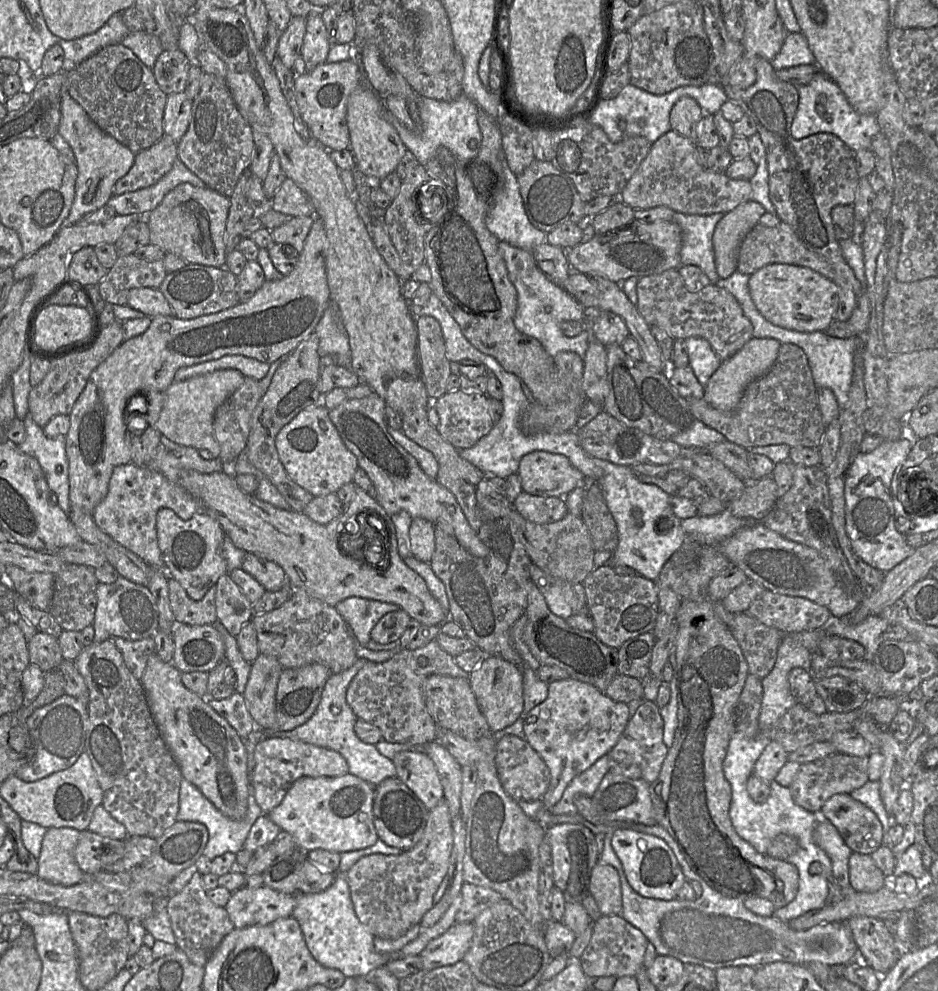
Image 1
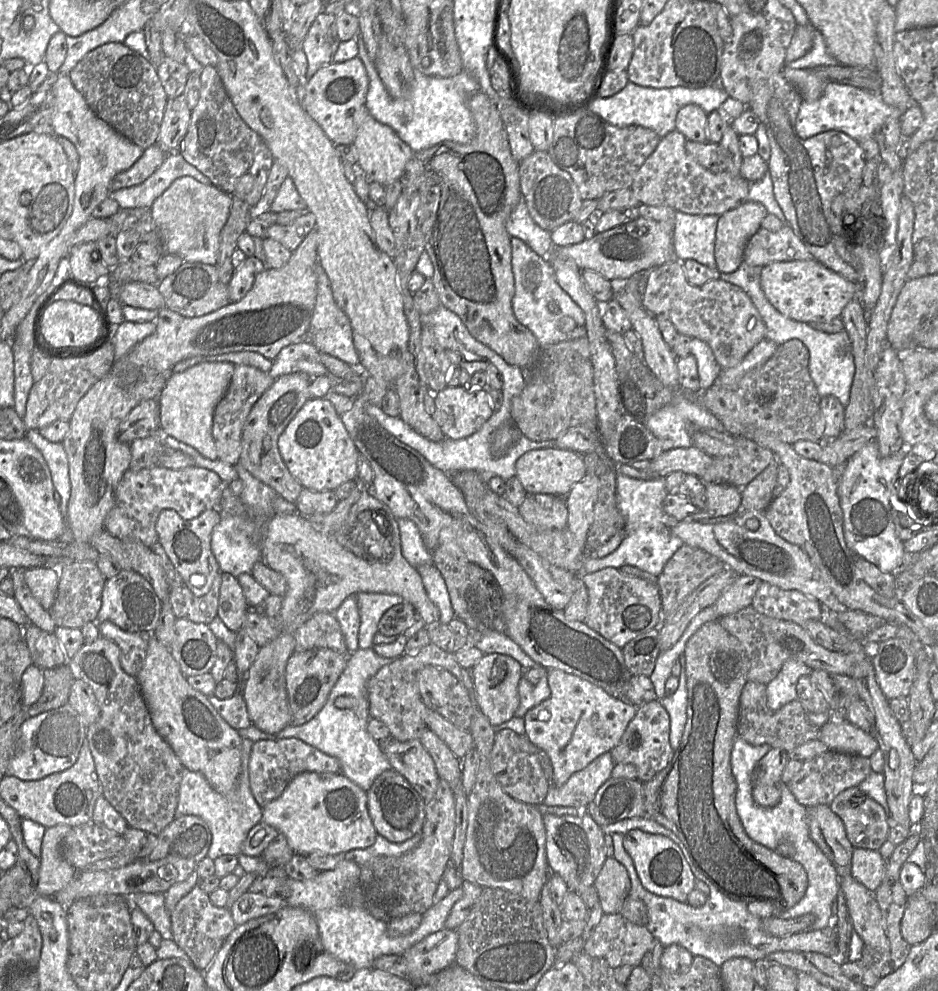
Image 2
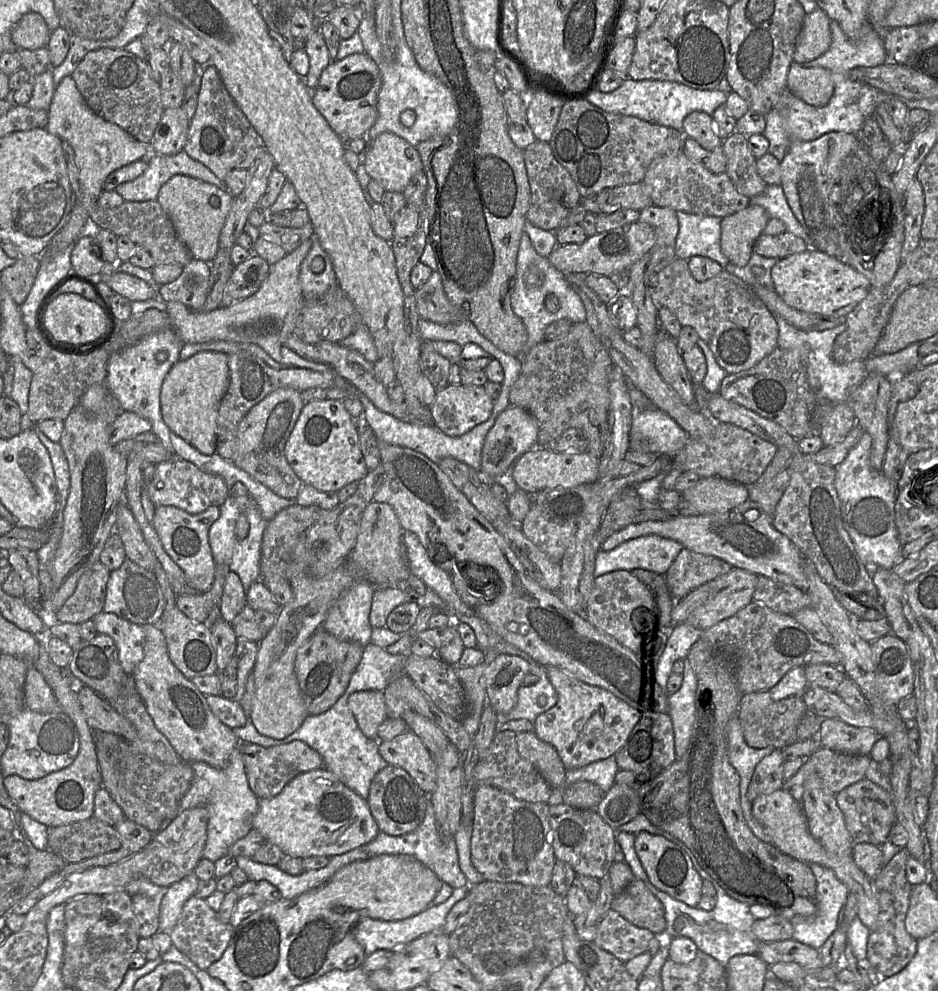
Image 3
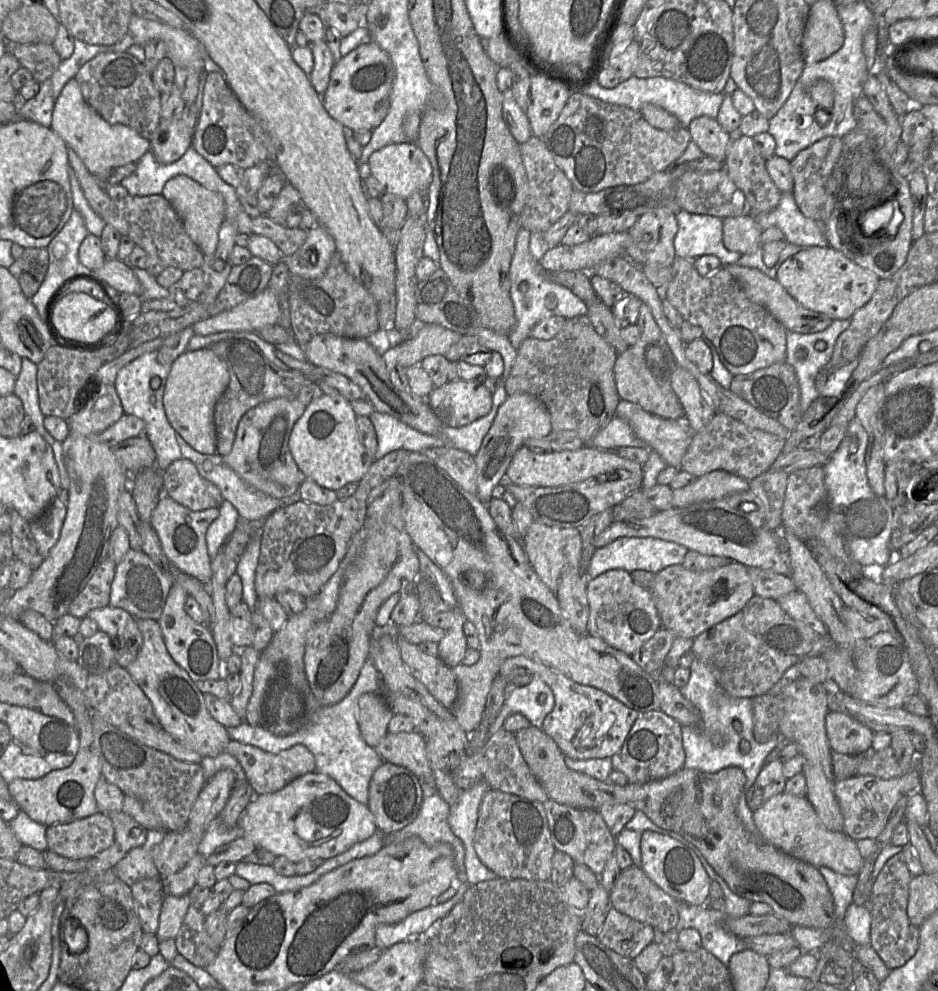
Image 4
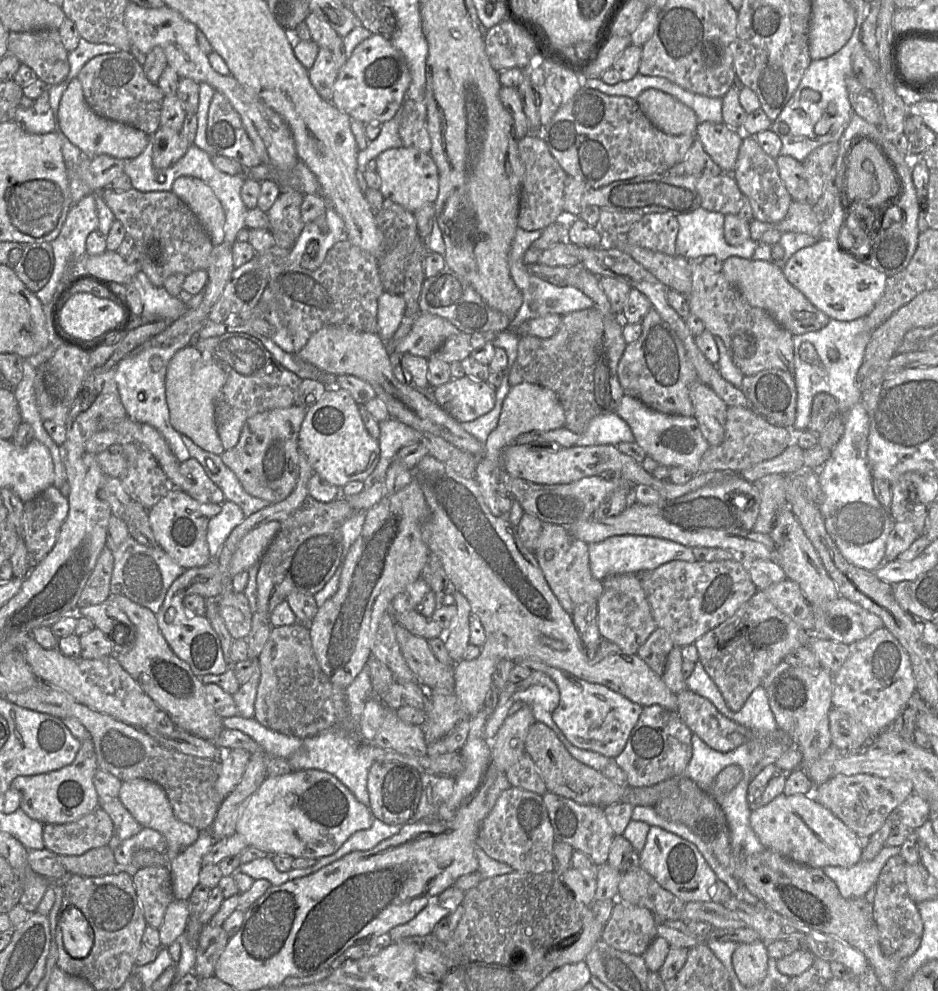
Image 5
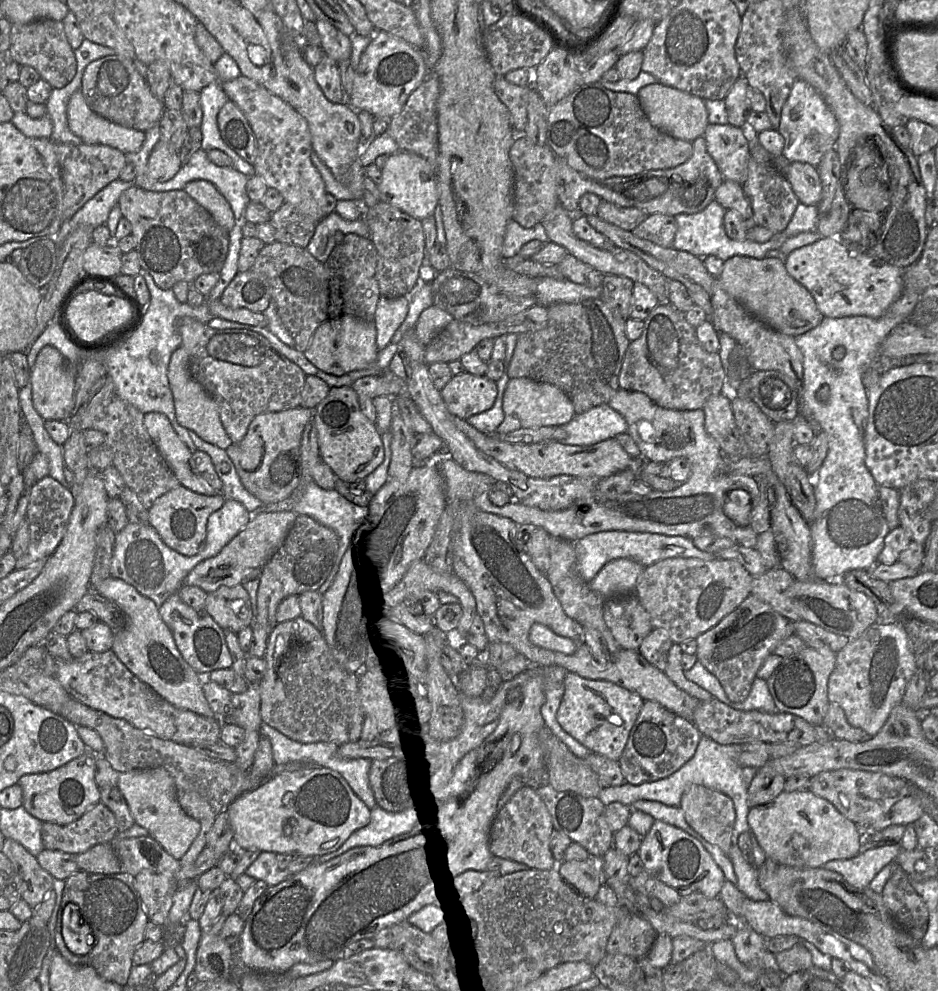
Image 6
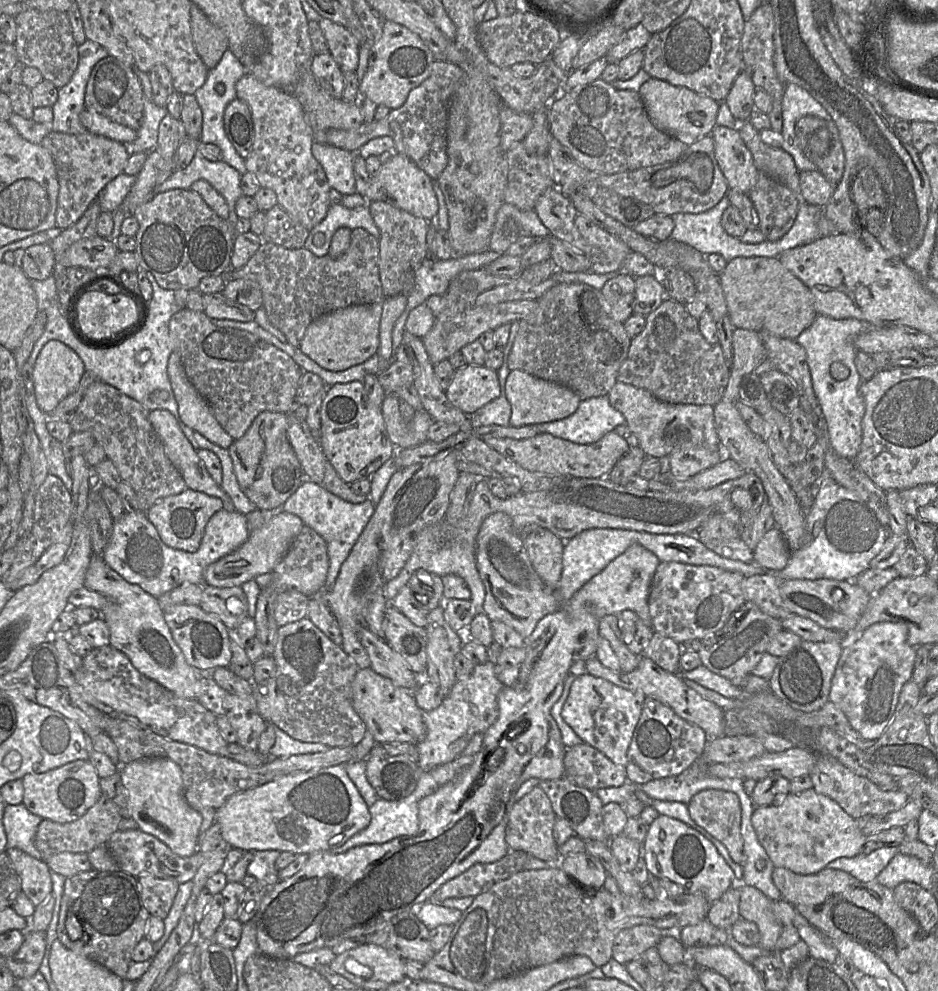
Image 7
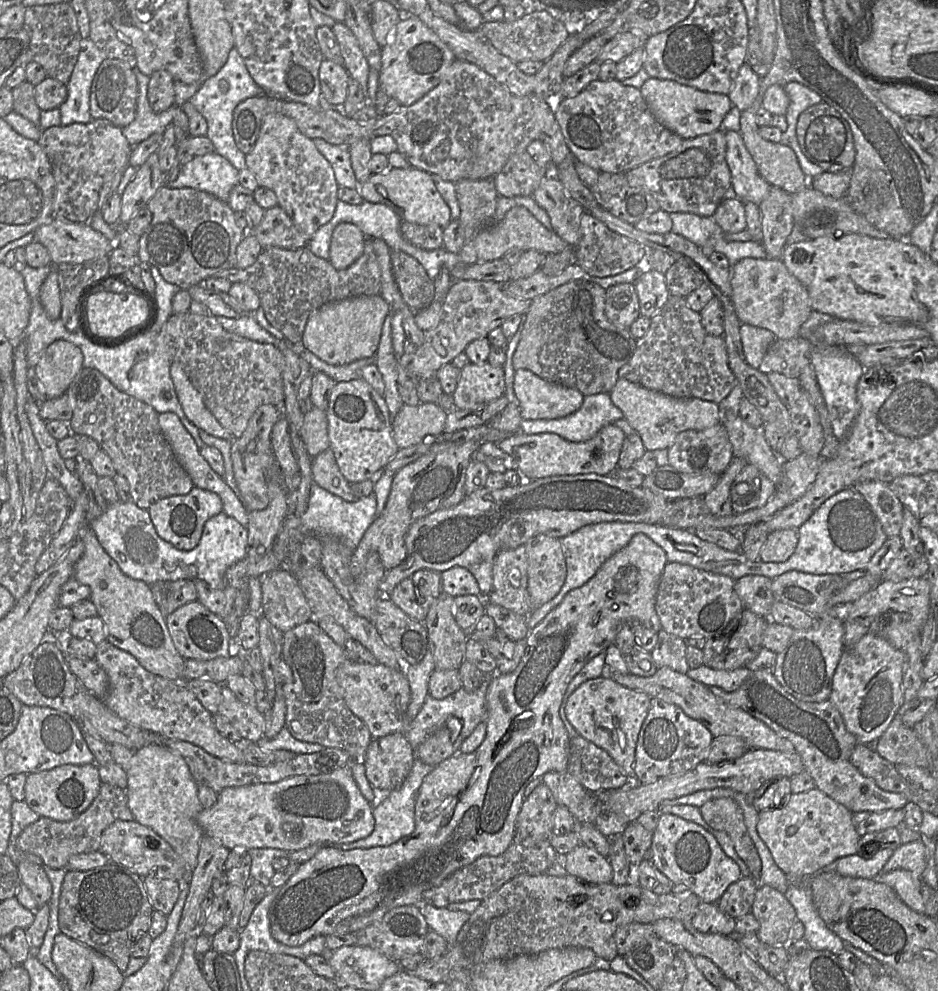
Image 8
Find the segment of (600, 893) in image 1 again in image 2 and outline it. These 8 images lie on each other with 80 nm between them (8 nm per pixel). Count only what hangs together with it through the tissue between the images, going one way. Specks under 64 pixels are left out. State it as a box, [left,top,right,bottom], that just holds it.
[593,858,631,914]

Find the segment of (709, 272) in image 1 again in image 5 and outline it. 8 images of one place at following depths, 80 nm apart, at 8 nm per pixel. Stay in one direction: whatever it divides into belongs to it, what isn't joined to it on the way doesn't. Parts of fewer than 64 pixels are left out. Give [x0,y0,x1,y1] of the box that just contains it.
[675,207,759,261]

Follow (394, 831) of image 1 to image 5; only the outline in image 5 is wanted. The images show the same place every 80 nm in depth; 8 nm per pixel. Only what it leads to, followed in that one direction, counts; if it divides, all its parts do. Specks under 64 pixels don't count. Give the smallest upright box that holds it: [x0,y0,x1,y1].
[368,762,422,825]

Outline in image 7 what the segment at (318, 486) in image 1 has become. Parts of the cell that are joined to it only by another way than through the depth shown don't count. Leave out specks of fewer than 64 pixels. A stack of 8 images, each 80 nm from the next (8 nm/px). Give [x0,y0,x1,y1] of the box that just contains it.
[320,381,397,484]

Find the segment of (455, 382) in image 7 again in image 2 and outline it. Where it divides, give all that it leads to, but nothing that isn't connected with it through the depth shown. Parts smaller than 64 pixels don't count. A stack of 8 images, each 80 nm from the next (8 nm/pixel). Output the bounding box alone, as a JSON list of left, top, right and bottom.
[432,385,493,440]

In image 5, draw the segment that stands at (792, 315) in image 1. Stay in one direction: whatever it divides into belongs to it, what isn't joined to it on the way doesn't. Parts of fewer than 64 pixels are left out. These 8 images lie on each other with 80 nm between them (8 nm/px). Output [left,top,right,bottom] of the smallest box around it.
[782,237,888,321]

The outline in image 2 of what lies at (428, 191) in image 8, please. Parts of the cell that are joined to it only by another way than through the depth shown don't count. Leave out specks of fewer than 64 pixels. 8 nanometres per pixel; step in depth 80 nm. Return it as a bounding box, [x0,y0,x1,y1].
[353,107,414,186]

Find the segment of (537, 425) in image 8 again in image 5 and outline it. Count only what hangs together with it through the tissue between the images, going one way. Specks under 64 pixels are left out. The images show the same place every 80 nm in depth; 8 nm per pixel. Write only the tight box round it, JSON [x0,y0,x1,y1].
[575,411,634,446]

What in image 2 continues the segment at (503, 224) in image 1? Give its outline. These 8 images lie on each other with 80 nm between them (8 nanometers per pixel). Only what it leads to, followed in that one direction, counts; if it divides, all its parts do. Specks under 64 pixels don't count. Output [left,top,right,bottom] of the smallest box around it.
[506,196,553,258]

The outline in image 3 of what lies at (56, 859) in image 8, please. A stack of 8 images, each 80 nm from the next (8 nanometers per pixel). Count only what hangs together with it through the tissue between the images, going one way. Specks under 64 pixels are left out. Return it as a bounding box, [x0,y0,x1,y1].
[48,816,121,864]

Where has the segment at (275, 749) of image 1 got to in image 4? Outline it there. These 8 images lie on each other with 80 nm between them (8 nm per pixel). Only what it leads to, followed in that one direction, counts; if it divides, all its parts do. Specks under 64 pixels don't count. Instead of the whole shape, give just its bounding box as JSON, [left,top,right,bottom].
[225,739,316,795]

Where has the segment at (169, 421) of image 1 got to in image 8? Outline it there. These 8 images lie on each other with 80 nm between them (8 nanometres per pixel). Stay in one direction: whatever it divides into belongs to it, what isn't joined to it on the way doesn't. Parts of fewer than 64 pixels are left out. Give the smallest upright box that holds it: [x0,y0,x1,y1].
[170,361,236,440]

